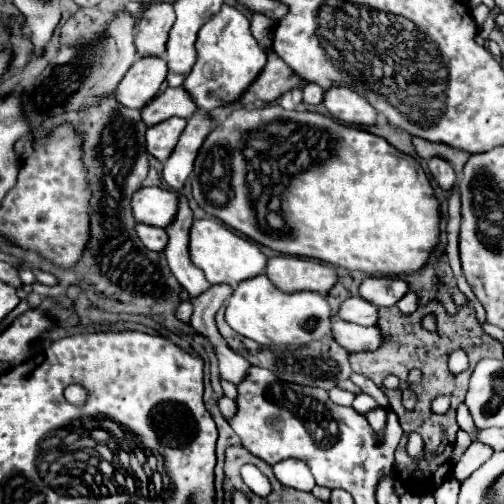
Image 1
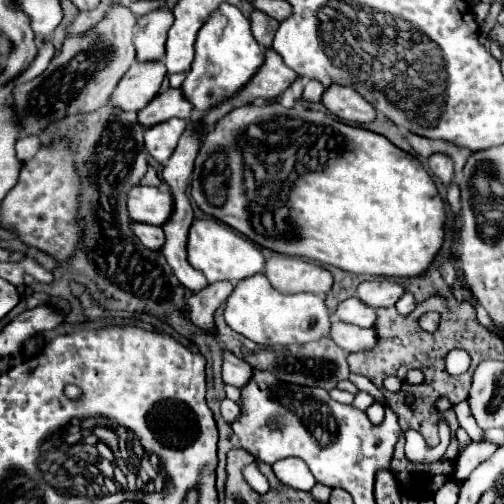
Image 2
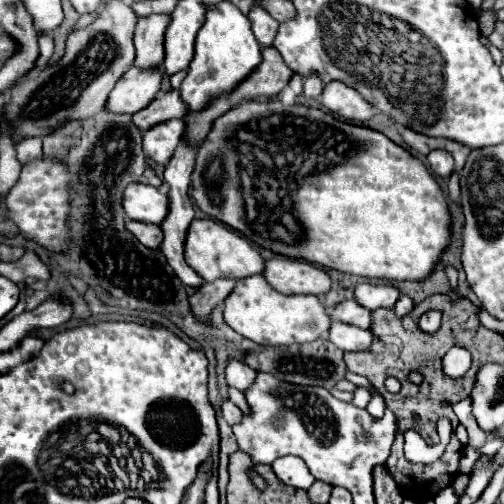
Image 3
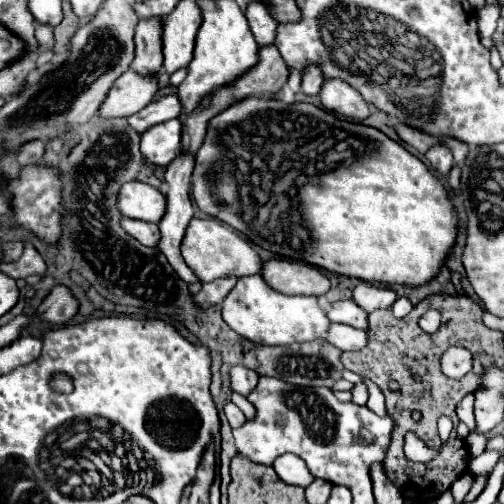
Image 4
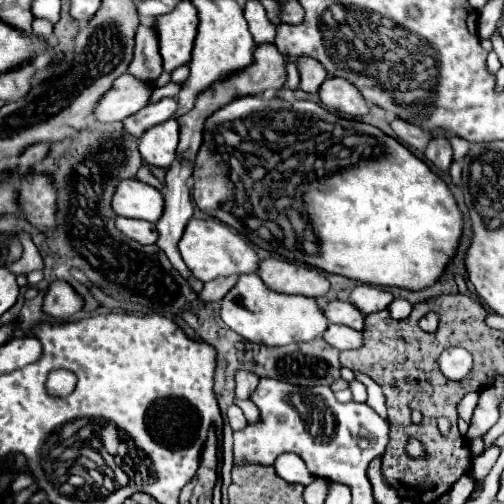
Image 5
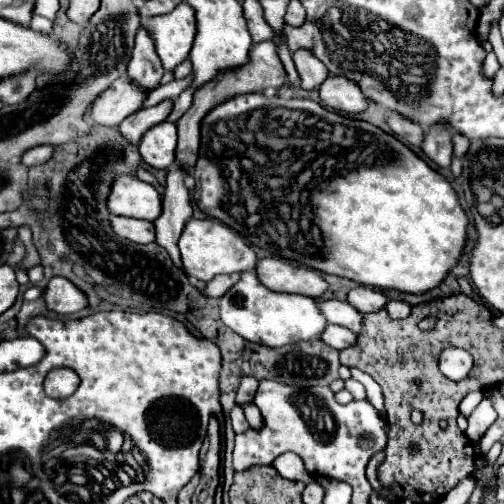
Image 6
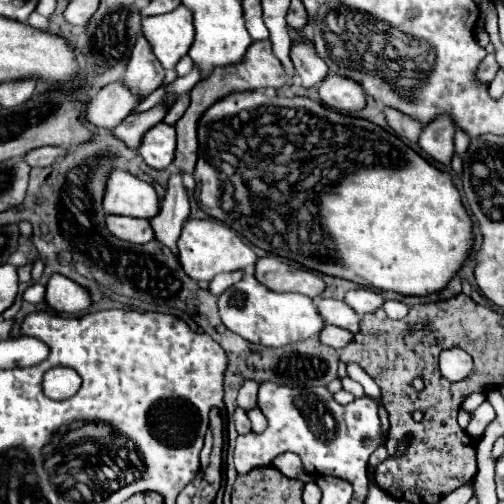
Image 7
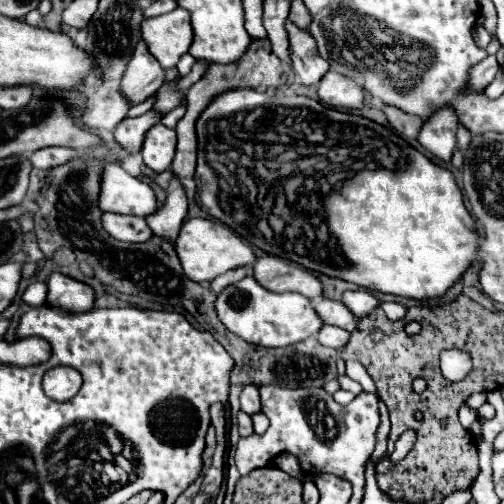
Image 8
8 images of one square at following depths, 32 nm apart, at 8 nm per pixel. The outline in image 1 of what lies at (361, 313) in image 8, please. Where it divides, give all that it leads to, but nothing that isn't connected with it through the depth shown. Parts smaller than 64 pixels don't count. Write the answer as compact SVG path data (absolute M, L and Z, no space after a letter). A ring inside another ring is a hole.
M370 276L360 284L360 296L368 302L372 302L374 306L394 306L406 292L408 292L408 284L400 278L376 278Z

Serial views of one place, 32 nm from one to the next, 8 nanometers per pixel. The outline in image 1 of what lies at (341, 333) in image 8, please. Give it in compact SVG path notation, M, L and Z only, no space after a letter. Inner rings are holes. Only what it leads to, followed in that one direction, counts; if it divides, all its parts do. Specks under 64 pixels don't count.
M344 320L332 324L332 336L348 352L374 352L384 342L384 334L378 326L358 326Z

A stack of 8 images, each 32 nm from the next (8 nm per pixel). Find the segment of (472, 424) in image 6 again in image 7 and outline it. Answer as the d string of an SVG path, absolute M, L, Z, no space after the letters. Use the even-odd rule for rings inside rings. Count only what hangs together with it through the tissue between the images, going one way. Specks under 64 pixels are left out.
M486 400L484 404L480 404L480 406L472 412L470 424L468 424L468 428L466 428L468 436L470 436L472 440L478 440L478 438L484 434L486 426L488 426L494 418L496 418L496 412L494 412L492 404Z

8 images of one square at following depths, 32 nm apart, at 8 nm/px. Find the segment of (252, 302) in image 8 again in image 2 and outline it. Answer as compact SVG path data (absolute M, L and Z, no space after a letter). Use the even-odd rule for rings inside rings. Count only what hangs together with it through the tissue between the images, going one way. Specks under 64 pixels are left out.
M264 274L250 276L240 280L226 300L224 320L238 334L264 344L264 346L288 346L288 344L306 344L312 340L320 340L330 334L330 312L324 300L316 294L282 294Z

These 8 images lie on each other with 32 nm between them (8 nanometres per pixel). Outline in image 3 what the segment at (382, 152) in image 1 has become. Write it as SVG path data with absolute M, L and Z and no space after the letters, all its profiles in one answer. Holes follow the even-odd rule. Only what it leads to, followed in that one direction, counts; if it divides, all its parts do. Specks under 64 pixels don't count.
M266 100L266 102L244 102L238 108L232 108L224 116L220 116L214 124L208 136L204 138L202 146L198 148L196 166L192 172L192 196L202 212L206 212L212 218L218 218L220 222L228 224L230 228L244 234L250 242L268 248L276 254L288 256L288 258L302 258L310 260L314 264L334 268L340 272L366 276L366 278L384 278L384 280L424 280L432 272L438 256L450 242L448 226L450 226L450 212L446 198L438 186L438 182L432 178L432 174L424 168L424 164L412 156L408 150L400 148L392 140L388 140L384 134L364 128L364 126L352 126L348 122L338 120L336 116L308 106L282 106L278 100Z

